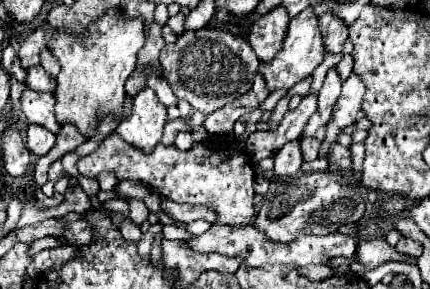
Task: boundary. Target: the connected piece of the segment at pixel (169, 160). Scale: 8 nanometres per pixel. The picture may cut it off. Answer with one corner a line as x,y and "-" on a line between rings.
111,133
91,155
85,155
77,161
77,169
83,177
89,179
97,179
101,173
115,173
117,181
143,181
159,195
165,195
175,203
209,207
217,213
217,223
229,227
249,225
255,213
255,207
251,203
255,195
255,169
249,161
249,153
227,149
215,143
193,143
189,151
181,151
175,145
165,147
159,143
151,155
143,155
139,149
133,149
129,143
123,143
119,135

